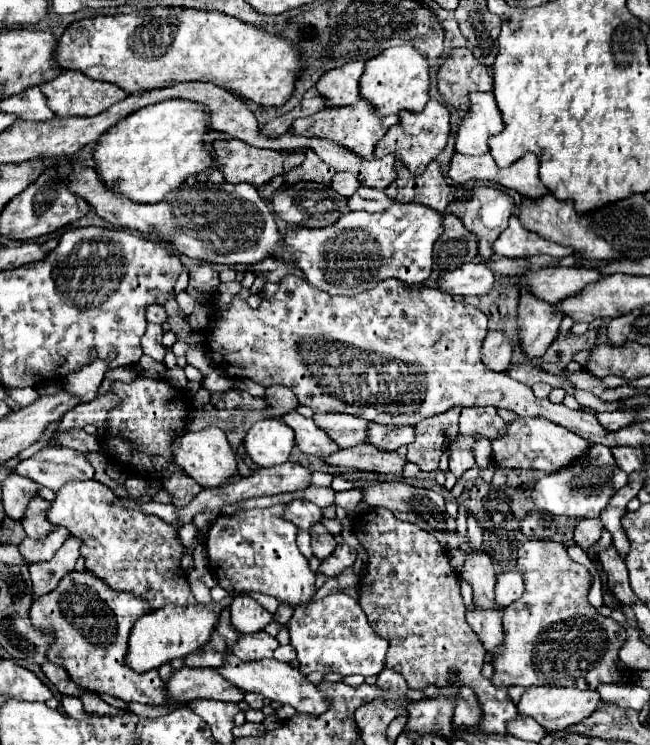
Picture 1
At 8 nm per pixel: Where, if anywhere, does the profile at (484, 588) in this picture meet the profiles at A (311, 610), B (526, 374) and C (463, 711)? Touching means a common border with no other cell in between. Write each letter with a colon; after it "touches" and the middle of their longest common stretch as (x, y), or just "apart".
A: apart
B: apart
C: apart

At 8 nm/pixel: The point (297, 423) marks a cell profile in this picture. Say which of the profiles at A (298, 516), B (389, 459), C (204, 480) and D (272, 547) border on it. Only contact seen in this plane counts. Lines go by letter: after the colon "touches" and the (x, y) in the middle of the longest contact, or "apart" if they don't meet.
A: apart
B: touches (331, 453)
C: apart
D: apart

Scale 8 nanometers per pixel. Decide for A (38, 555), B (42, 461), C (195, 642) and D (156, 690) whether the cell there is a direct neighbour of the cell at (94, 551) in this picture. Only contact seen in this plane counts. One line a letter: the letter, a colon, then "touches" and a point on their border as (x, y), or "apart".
A: touches (64, 527)
B: touches (79, 480)
C: touches (174, 603)
D: touches (116, 590)

